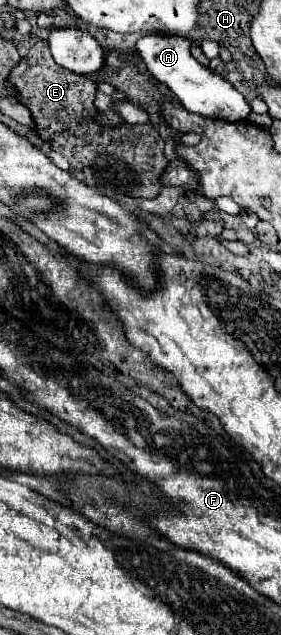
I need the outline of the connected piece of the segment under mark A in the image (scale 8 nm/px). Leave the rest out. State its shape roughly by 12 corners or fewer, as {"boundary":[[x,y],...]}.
{"boundary":[[137,40],[151,76],[193,114],[245,120],[249,102],[191,56],[191,40]]}

